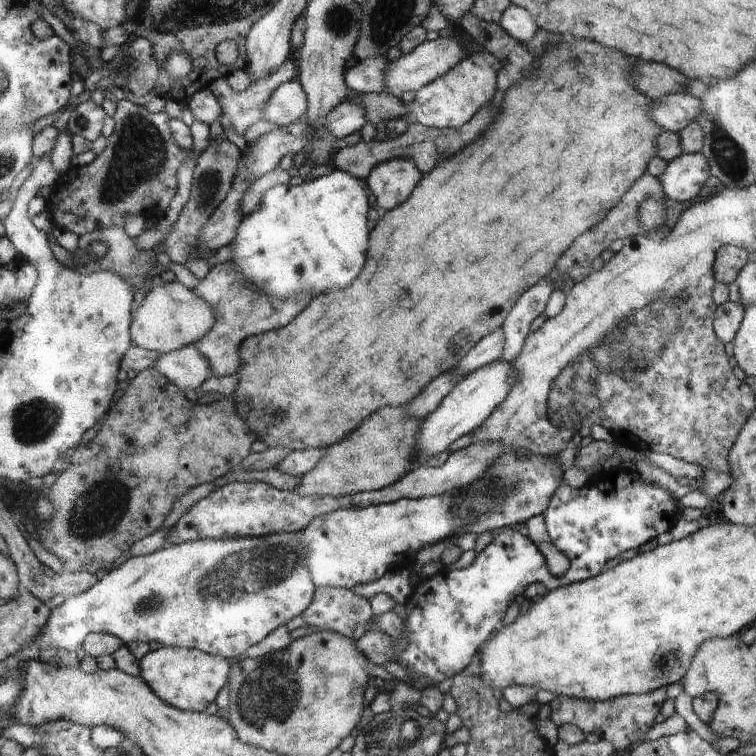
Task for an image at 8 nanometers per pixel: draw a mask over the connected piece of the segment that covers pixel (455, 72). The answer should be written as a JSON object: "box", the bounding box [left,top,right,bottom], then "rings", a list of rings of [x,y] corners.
{"box":[408,50,503,129],"rings":[[[484,50],[472,53],[444,76],[414,92],[414,100],[408,104],[413,121],[438,129],[460,128],[466,125],[494,98],[502,68],[503,64],[492,53]]]}

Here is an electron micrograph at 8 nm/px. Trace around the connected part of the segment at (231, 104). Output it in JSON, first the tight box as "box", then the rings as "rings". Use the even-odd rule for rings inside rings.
{"box":[209,59,298,140],"rings":[[[288,59],[284,62],[282,69],[276,70],[276,72],[274,74],[270,74],[268,78],[260,78],[258,82],[254,82],[254,84],[251,84],[246,88],[246,90],[242,90],[242,92],[232,90],[232,88],[230,88],[230,84],[226,82],[225,78],[219,78],[212,82],[209,89],[212,91],[212,94],[216,96],[223,114],[226,115],[228,120],[230,120],[230,125],[225,127],[225,132],[219,140],[227,138],[227,136],[233,132],[243,136],[244,132],[246,132],[252,124],[256,124],[264,119],[264,106],[268,104],[268,100],[272,98],[272,94],[276,92],[276,88],[285,82],[296,80],[294,78],[298,78],[298,71],[295,69],[294,62]]]}

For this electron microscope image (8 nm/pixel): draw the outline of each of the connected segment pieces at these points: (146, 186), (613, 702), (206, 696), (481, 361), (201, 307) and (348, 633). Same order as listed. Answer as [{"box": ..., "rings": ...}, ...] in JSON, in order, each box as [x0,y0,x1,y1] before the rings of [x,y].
[{"box":[50,99,190,238],"rings":[[[128,99],[117,100],[116,132],[108,138],[105,151],[89,165],[71,166],[62,173],[53,186],[50,214],[55,226],[76,233],[80,238],[98,229],[110,226],[123,228],[128,214],[144,214],[155,220],[166,218],[166,210],[172,204],[178,188],[178,170],[182,162],[190,156],[190,151],[175,141],[168,121],[170,118],[163,109],[148,112],[144,105],[136,105]]]},{"box":[549,687,667,751],"rings":[[[667,687],[653,690],[648,694],[622,695],[607,701],[590,701],[556,695],[549,703],[551,708],[550,720],[556,726],[562,724],[578,725],[588,735],[595,732],[600,739],[608,740],[614,751],[631,749],[637,743],[644,741],[646,732],[655,725],[654,718],[662,709],[666,700]]]},{"box":[140,647,230,713],"rings":[[[161,647],[148,651],[148,654],[141,658],[140,670],[144,682],[147,682],[165,703],[179,707],[182,711],[202,713],[208,704],[215,702],[224,684],[229,682],[230,664],[228,659],[224,660],[221,656],[212,656],[201,650]]]},{"box":[452,328,506,376],"rings":[[[502,328],[496,329],[494,333],[488,334],[472,348],[472,354],[467,354],[464,360],[452,371],[458,371],[462,376],[468,372],[478,370],[482,366],[488,366],[496,362],[502,356],[502,350],[506,346],[506,336]]]},{"box":[131,280,216,354],"rings":[[[157,280],[146,293],[135,317],[132,317],[131,333],[140,348],[164,354],[194,345],[211,332],[216,321],[215,307],[195,294],[194,290],[177,280],[167,283]]]},{"box":[301,586,374,641],"rings":[[[318,586],[315,587],[310,606],[306,608],[301,616],[303,624],[338,632],[338,634],[344,634],[346,638],[355,641],[366,634],[366,625],[368,621],[373,619],[374,614],[370,599],[354,594],[351,589]]]}]

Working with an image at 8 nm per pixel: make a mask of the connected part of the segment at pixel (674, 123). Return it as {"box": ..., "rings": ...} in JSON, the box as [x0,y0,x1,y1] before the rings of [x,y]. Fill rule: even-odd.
{"box":[652,94,700,132],"rings":[[[668,94],[662,100],[652,100],[652,118],[664,131],[680,132],[700,114],[700,100],[690,94]]]}

